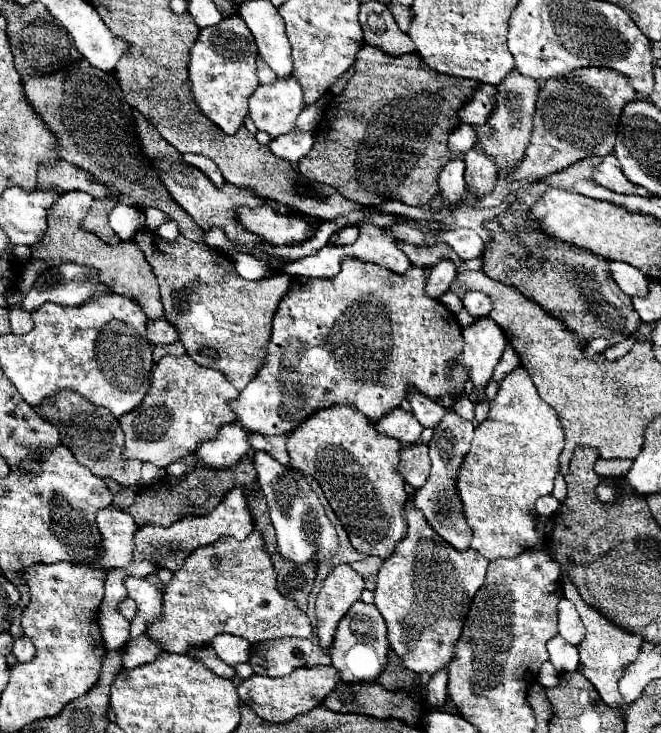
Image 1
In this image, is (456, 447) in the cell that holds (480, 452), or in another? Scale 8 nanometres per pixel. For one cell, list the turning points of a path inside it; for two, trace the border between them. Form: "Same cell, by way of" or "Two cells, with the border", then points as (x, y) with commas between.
Two cells, with the border (462, 504), (459, 490), (456, 488), (456, 480), (458, 479), (464, 458), (472, 447), (471, 443), (475, 427)

